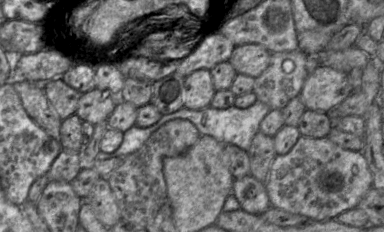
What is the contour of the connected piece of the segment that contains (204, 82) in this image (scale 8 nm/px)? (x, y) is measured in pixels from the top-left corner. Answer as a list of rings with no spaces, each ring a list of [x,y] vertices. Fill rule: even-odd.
[[[199,69],[184,78],[184,107],[200,110],[210,106],[216,93],[210,70]]]

